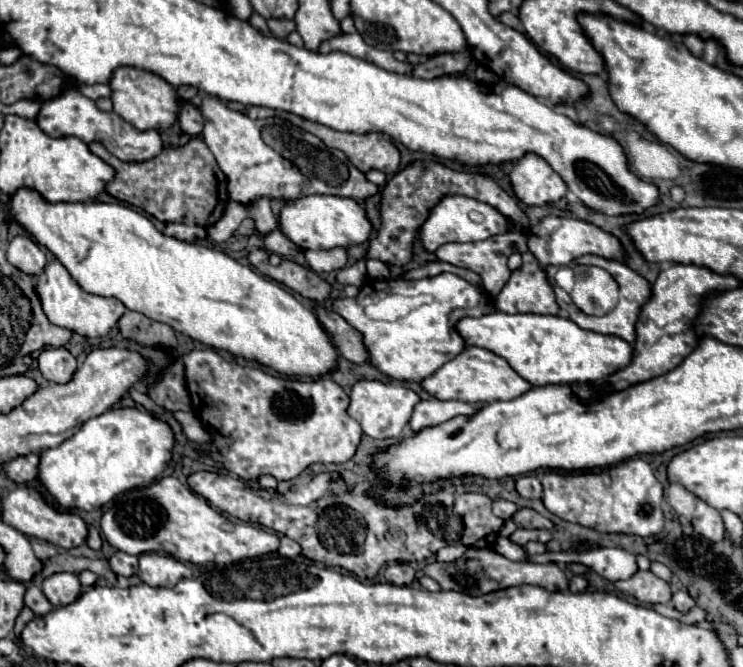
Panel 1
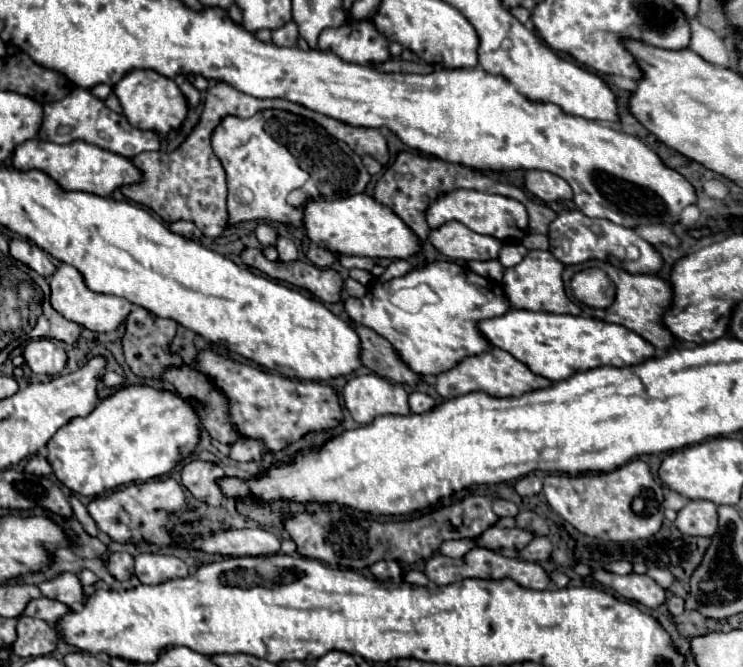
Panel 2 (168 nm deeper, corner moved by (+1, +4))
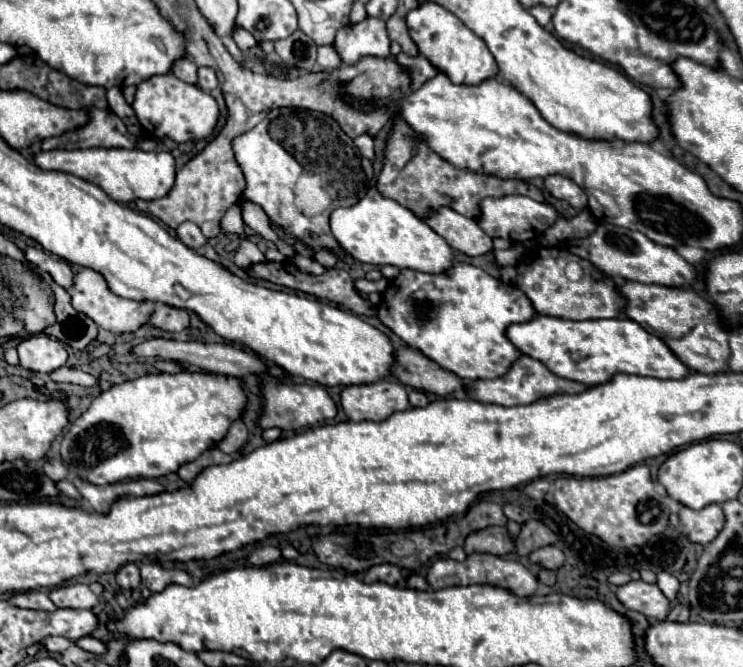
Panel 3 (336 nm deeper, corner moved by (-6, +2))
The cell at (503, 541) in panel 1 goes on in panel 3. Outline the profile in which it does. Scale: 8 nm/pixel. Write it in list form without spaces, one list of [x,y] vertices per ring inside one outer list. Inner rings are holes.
[[[630,581],[618,587],[616,595],[626,609],[644,613],[646,617],[654,617],[658,621],[666,619],[670,609],[670,601],[658,589],[658,585],[650,585],[644,581]]]

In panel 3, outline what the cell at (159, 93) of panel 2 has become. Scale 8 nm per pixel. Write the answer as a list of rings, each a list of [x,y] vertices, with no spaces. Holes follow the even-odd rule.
[[[172,73],[142,81],[138,85],[132,109],[136,111],[136,117],[148,137],[152,139],[168,137],[178,143],[206,139],[208,135],[212,135],[220,119],[220,107],[210,93],[202,91],[198,85],[190,85],[176,79]]]

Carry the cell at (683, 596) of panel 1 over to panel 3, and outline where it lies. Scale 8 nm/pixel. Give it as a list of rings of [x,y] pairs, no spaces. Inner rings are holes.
[[[674,605],[672,609],[670,609],[670,613],[668,613],[668,621],[680,621],[680,623],[684,623],[684,621],[688,621],[688,617],[690,617],[690,609],[686,607],[686,605]]]

